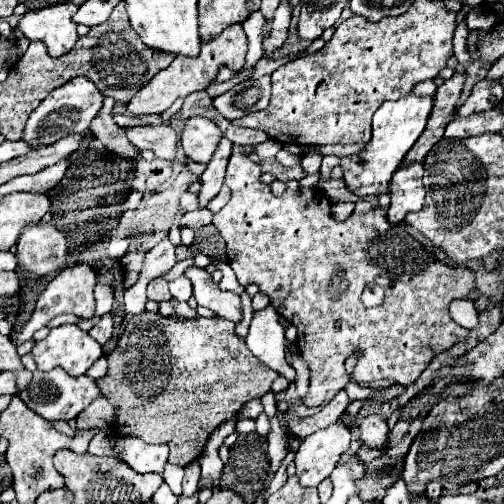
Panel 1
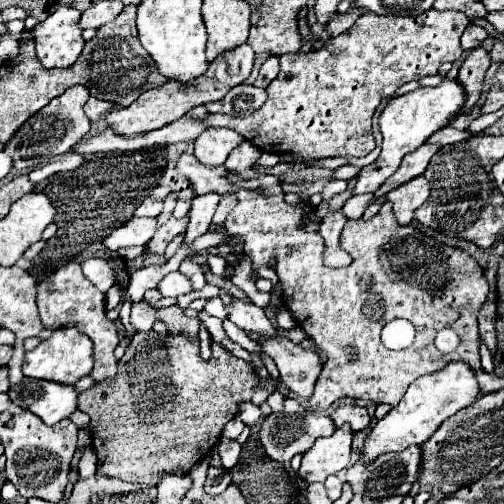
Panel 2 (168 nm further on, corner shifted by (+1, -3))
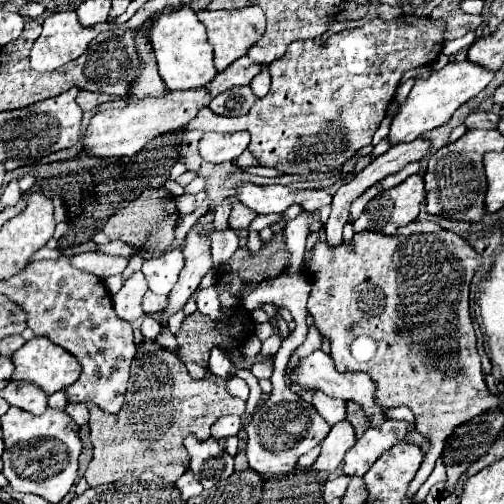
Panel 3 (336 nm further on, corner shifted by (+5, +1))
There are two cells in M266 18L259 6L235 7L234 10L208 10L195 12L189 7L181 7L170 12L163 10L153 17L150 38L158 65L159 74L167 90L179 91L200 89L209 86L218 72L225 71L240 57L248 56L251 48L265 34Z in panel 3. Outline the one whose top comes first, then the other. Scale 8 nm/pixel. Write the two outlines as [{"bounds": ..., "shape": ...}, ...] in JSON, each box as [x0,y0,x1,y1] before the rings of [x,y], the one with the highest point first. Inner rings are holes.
[{"bounds":[150,6,218,90],"shape":[[[184,6],[170,12],[163,10],[154,16],[150,26],[150,38],[158,71],[167,90],[206,88],[218,76],[214,65],[213,46],[208,41],[205,25],[199,21],[193,9]]]},{"bounds":[196,6,266,72],"shape":[[[259,6],[235,7],[234,10],[208,10],[196,12],[197,17],[205,25],[208,41],[214,49],[214,65],[218,72],[225,71],[240,57],[248,56],[251,48],[265,34],[266,18]]]}]

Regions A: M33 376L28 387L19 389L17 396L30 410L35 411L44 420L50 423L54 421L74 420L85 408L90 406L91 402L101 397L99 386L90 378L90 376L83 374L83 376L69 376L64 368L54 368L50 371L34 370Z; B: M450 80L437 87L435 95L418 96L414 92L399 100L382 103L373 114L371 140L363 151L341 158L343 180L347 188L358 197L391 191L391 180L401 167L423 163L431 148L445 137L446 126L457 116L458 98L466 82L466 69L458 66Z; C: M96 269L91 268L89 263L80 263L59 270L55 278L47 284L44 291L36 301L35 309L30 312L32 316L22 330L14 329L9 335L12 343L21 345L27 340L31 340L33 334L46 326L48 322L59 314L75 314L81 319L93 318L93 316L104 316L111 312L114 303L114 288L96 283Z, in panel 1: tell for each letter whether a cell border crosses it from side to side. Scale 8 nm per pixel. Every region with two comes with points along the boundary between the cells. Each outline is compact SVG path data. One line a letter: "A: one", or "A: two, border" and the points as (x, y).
A: one
B: two, border (435, 95), (425, 127), (406, 152), (401, 166)
C: two, border (97, 284), (93, 289), (95, 314)

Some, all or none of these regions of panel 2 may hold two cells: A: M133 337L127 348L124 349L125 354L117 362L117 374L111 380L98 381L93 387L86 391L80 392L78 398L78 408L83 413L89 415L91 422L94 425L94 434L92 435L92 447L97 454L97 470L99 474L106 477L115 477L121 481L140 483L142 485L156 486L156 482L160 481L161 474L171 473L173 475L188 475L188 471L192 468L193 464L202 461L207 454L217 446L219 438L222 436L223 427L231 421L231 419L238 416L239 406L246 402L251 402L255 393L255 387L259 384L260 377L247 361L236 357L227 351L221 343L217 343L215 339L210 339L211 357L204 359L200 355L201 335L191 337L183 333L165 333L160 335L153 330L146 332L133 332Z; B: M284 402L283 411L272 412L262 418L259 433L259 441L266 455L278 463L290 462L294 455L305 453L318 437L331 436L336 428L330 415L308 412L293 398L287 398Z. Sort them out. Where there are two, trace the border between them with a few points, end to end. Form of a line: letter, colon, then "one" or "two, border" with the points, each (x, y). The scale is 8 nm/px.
A: one
B: one

